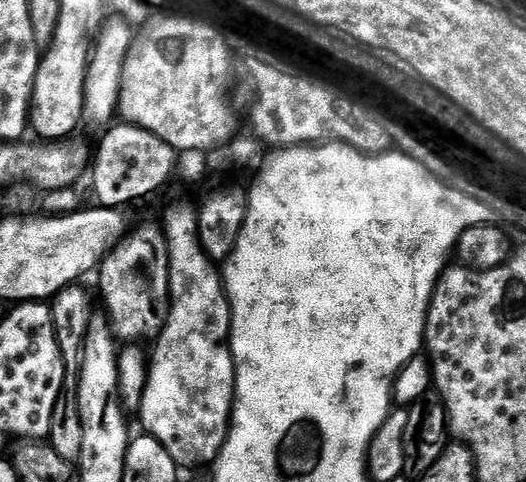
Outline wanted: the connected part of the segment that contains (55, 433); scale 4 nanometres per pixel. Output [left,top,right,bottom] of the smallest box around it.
[48,283,96,462]

